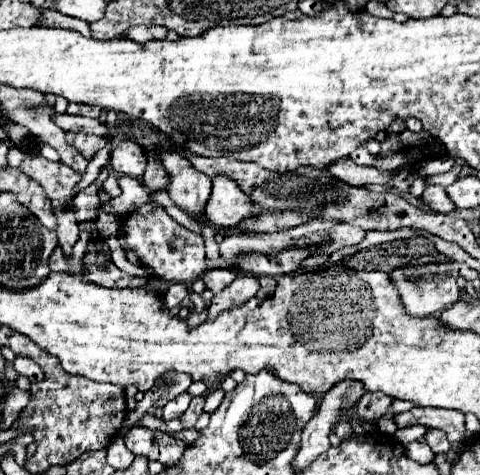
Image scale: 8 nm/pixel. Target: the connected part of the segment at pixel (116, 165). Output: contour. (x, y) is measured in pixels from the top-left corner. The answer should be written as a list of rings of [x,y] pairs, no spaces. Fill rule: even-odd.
[[[119,141],[111,151],[111,167],[129,177],[141,177],[147,167],[147,153],[139,143]]]

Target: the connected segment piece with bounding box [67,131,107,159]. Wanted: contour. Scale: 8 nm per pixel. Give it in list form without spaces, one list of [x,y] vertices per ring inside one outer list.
[[[67,131],[67,143],[71,143],[85,159],[91,159],[99,149],[107,145],[107,139],[99,135],[79,135],[79,133]]]

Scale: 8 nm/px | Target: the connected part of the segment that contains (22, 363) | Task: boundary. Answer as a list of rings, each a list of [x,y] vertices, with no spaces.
[[[17,355],[15,361],[13,361],[13,367],[15,367],[17,373],[27,375],[31,381],[41,381],[41,379],[43,379],[43,371],[41,371],[41,367],[39,367],[33,359],[29,359],[29,357]]]

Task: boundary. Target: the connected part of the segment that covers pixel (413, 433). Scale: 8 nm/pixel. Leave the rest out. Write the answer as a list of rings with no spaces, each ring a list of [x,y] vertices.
[[[423,425],[403,427],[403,429],[397,429],[395,439],[405,445],[405,443],[411,443],[421,439],[421,437],[425,437],[427,431],[429,431],[429,427],[423,427]]]

